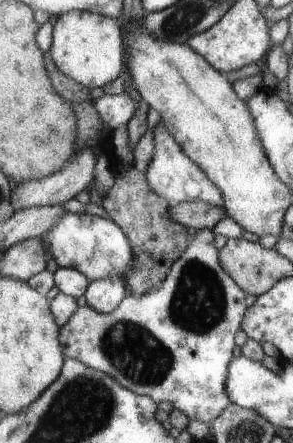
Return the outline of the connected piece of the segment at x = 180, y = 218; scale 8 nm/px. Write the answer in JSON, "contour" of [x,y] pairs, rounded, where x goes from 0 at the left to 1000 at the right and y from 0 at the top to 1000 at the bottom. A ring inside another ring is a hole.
{"contour":[[[683,451],[601,458],[584,470],[584,488],[652,524],[730,519],[754,497],[782,490],[765,470]]]}

